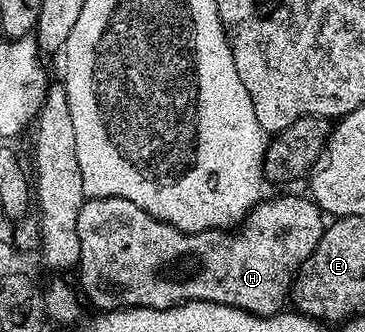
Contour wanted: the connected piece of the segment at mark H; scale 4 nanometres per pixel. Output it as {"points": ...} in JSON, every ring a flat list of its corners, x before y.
{"points":[[302,196,263,200,242,221,238,230,242,232,220,228,182,232,168,222,152,218,152,214,140,210,136,202,128,202,128,198,88,198,84,206,80,206,80,222,76,222,76,230,80,230,77,283,85,299,90,299,95,309,103,312,115,312,117,308,171,308,184,302,203,300,236,306,257,316,275,316,287,307,294,277,312,250,316,250,324,231,322,209,313,200]]}

